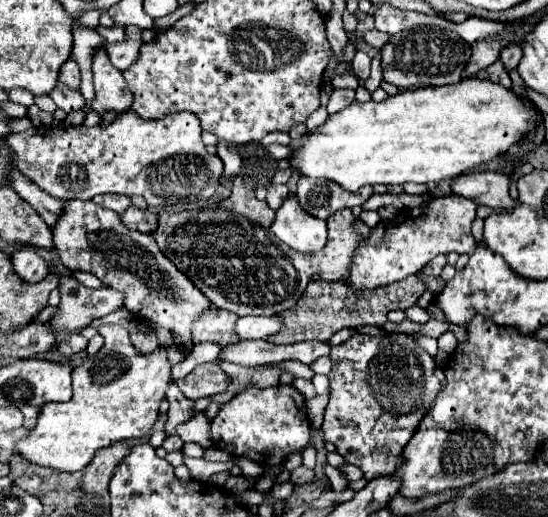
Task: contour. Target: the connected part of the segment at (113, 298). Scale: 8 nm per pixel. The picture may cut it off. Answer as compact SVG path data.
M72 274L60 276L60 304L58 314L52 318L52 324L58 328L58 332L74 332L86 328L92 320L112 314L124 304L124 294L118 290L112 290L108 286L90 290L82 286Z

